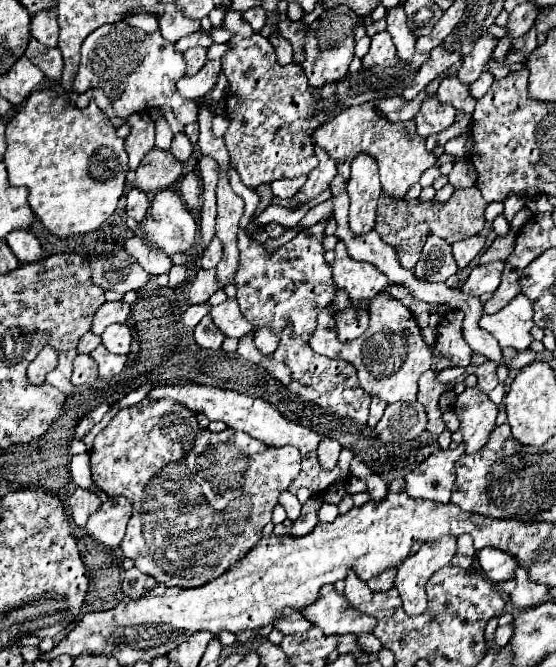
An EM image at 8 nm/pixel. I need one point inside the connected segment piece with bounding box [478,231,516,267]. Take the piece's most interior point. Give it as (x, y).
(502, 247)

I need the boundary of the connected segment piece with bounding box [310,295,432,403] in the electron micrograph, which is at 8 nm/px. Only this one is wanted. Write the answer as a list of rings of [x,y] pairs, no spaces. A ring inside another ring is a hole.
[[[390,295],[374,299],[374,303],[370,303],[368,307],[368,313],[370,313],[370,323],[364,335],[360,335],[354,341],[340,343],[332,313],[320,311],[318,327],[310,337],[310,347],[320,355],[350,361],[356,367],[360,385],[368,395],[380,397],[386,403],[416,401],[418,379],[432,365],[432,361],[430,361],[430,349],[422,339],[414,315],[398,299]]]

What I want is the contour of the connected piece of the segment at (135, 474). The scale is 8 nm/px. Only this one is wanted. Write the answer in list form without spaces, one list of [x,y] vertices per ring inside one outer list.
[[[140,401],[138,405],[126,407],[122,409],[94,439],[94,445],[90,449],[90,467],[92,467],[92,481],[94,485],[104,491],[108,497],[116,497],[122,495],[128,501],[132,501],[132,517],[128,521],[126,527],[126,535],[120,543],[120,549],[124,553],[124,557],[132,559],[134,565],[144,571],[146,575],[152,575],[158,583],[166,585],[166,587],[200,587],[216,577],[220,577],[224,571],[228,571],[230,567],[234,567],[262,537],[262,527],[266,523],[270,523],[272,519],[272,507],[278,503],[278,495],[280,491],[288,489],[288,485],[294,481],[294,477],[300,473],[300,451],[296,447],[284,445],[284,447],[270,447],[264,445],[262,441],[240,433],[240,431],[232,431],[226,429],[219,433],[212,433],[206,429],[198,427],[196,421],[196,413],[192,413],[190,409],[186,409],[180,403],[174,401],[156,401],[156,403],[148,403],[148,401]]]

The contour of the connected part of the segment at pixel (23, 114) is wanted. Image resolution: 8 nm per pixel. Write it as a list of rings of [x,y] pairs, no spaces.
[[[50,89],[34,91],[6,125],[6,145],[8,149],[4,155],[4,163],[8,169],[10,185],[28,187],[28,203],[52,235],[66,239],[70,235],[96,231],[114,213],[124,191],[128,155],[124,151],[124,139],[116,137],[116,129],[112,127],[108,115],[100,111],[94,101],[90,101],[86,109],[80,109],[72,105],[70,99],[56,95]]]

